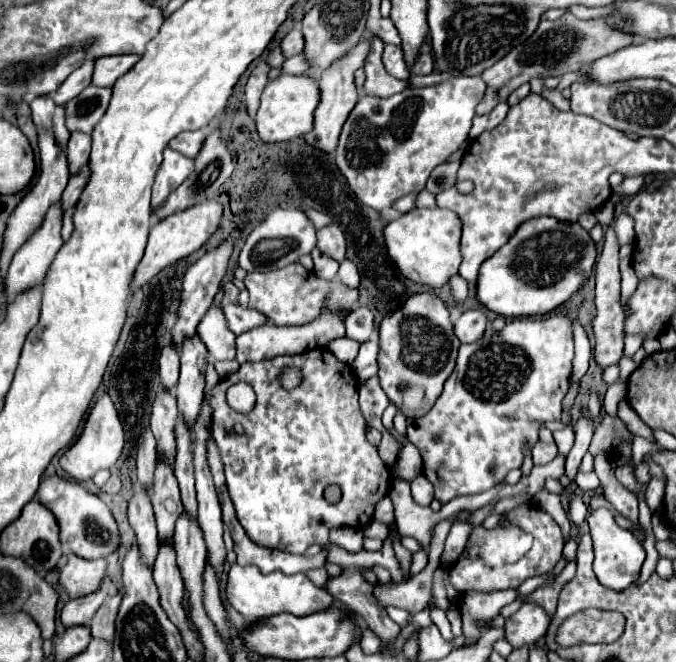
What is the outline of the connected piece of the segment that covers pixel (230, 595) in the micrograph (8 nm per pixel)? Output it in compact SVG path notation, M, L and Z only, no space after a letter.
M238 563L230 565L228 583L226 583L226 601L248 621L266 619L278 613L310 615L328 609L332 605L332 599L334 597L326 589L316 587L304 573L284 575L282 571L272 571L264 575L256 565L246 565L246 567L240 567Z

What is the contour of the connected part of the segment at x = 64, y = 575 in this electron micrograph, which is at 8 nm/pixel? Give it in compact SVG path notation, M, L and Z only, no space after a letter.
M68 555L66 563L60 567L58 583L68 593L70 599L94 593L106 573L106 559L80 559L78 555Z

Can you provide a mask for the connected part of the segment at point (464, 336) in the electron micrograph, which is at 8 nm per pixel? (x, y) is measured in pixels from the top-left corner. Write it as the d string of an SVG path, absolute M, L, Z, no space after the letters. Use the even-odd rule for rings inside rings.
M466 311L454 323L454 333L462 343L478 341L488 327L488 317L482 311Z

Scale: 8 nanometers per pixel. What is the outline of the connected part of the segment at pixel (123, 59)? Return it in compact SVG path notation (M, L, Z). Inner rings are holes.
M140 55L100 57L100 59L96 59L92 83L98 87L112 87L116 83L116 79L120 79L124 73L128 73L138 61L140 61Z

